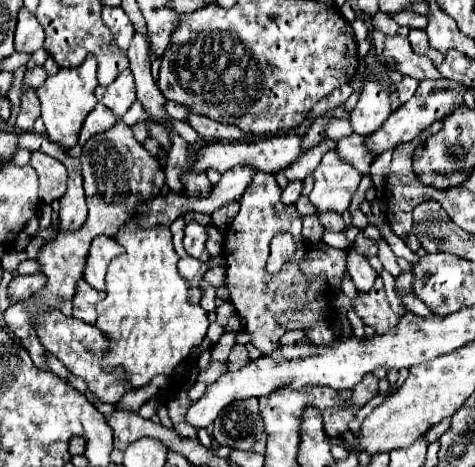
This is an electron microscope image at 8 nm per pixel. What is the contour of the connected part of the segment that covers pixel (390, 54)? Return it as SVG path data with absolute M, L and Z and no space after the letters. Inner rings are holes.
M389 36L385 42L385 60L387 68L399 70L405 76L411 76L415 80L439 80L439 70L433 66L433 62L427 56L419 56L411 50L411 44L407 38L401 36Z

